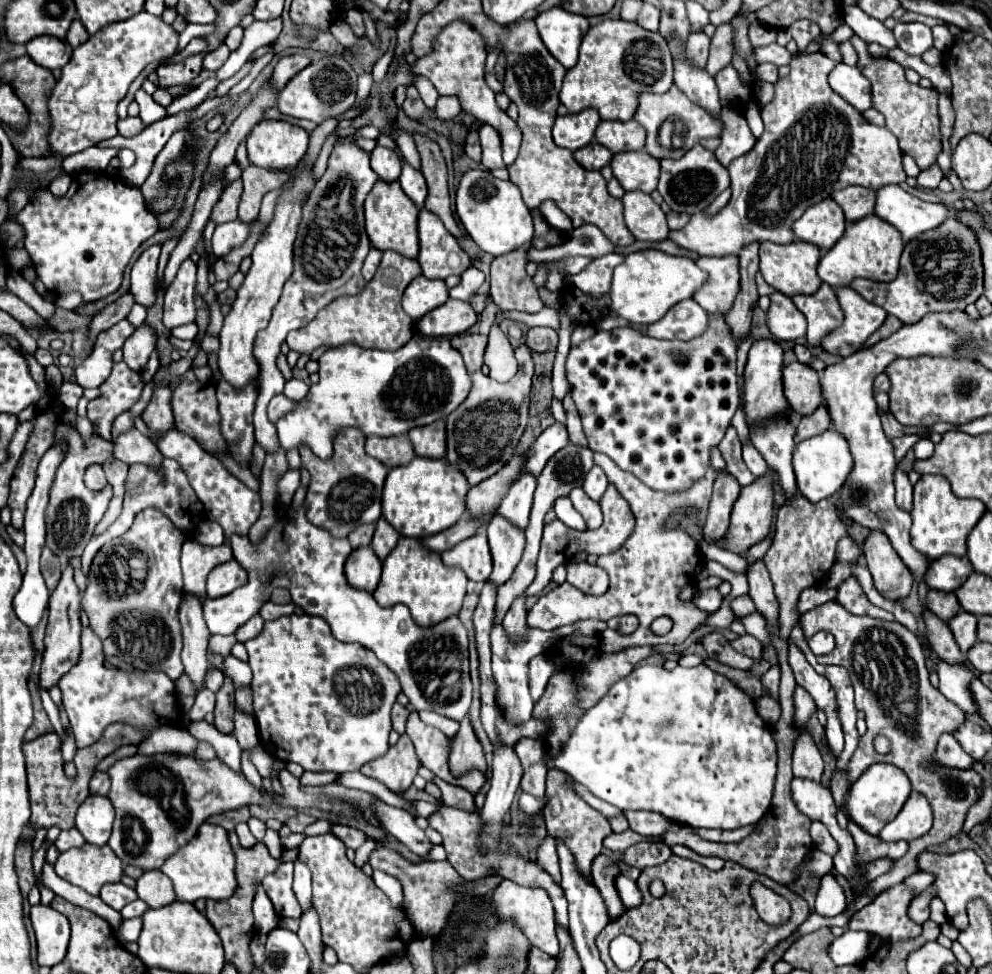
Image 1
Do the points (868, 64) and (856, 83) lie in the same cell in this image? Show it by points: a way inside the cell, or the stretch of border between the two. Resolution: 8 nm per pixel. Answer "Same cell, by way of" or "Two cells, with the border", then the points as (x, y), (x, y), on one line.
Two cells, with the border (856, 66), (857, 69), (859, 69), (859, 71), (861, 71), (861, 73), (863, 73), (863, 75), (867, 77), (867, 79), (871, 82), (872, 108)

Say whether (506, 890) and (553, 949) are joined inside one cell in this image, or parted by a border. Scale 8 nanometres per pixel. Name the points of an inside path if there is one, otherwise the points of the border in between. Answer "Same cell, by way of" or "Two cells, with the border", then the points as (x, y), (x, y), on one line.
Same cell, by way of (528, 919)

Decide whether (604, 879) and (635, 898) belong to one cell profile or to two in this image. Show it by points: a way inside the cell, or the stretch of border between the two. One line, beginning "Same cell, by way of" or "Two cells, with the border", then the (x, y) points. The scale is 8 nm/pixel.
Two cells, with the border (621, 873), (616, 876), (614, 886), (617, 890), (617, 893), (619, 894), (619, 897), (621, 898), (621, 901), (623, 902), (623, 905), (626, 908)

